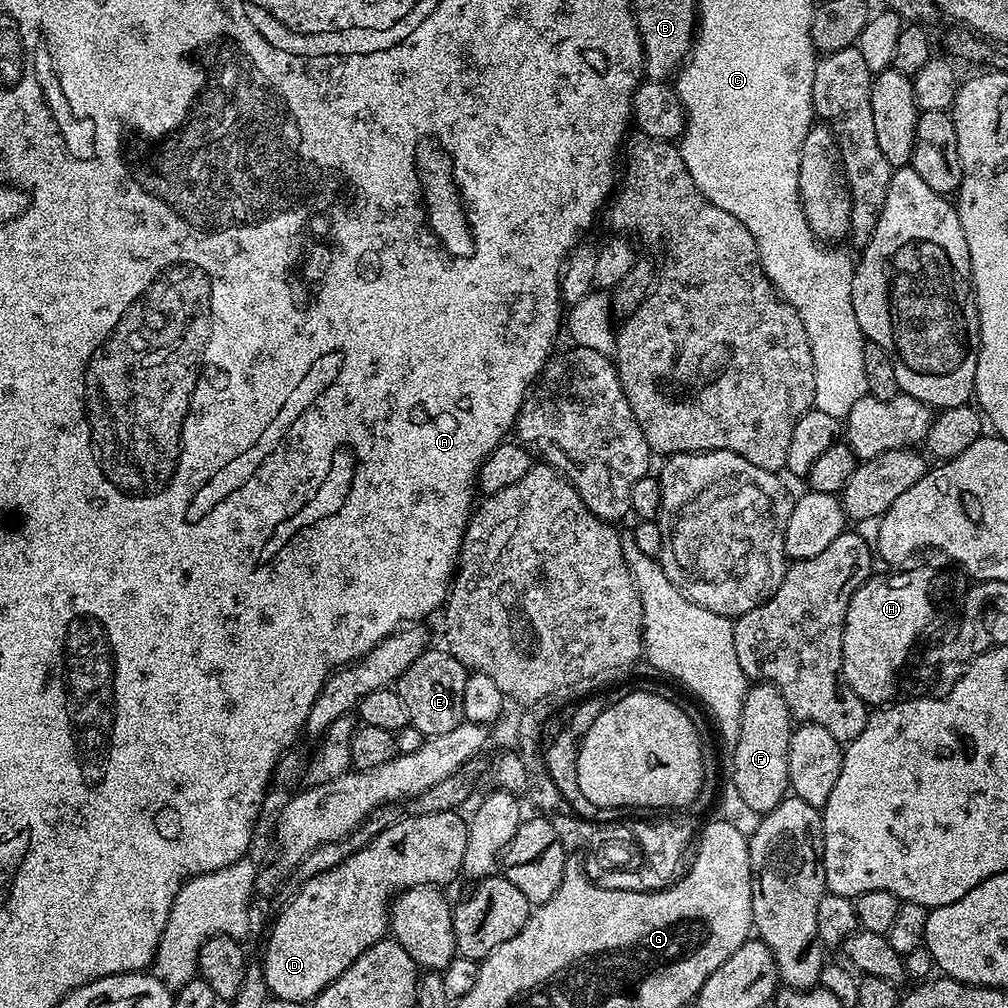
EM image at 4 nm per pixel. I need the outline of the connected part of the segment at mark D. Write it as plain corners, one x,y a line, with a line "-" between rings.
459,811
431,812
430,814
405,815
405,820
393,819
366,846
346,858
334,870
318,874
302,885
299,892
283,905
280,917
272,924
268,945
264,948
262,967
266,986
275,999
298,1002
302,1006
315,1000
316,995
330,982
334,982
370,946
385,939
390,928
390,905
394,897
405,888
417,888
423,884
445,886
455,876
461,875
462,854
466,854
468,825

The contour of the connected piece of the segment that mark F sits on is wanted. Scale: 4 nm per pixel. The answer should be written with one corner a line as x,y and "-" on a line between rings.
756,682
748,689
742,702
740,733
732,752
731,787
742,794
742,802
758,813
774,810
789,795
788,747
794,721
786,702
776,687
767,682

